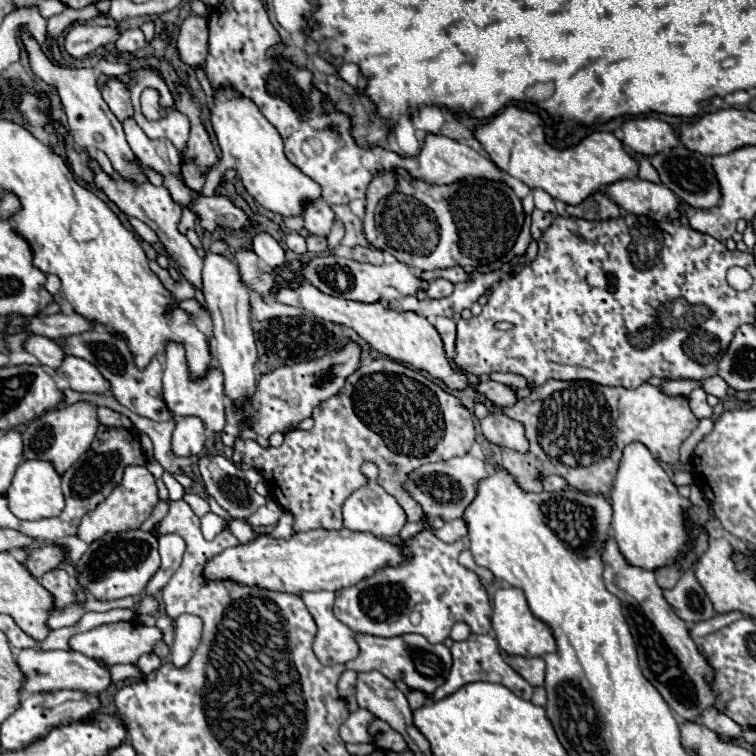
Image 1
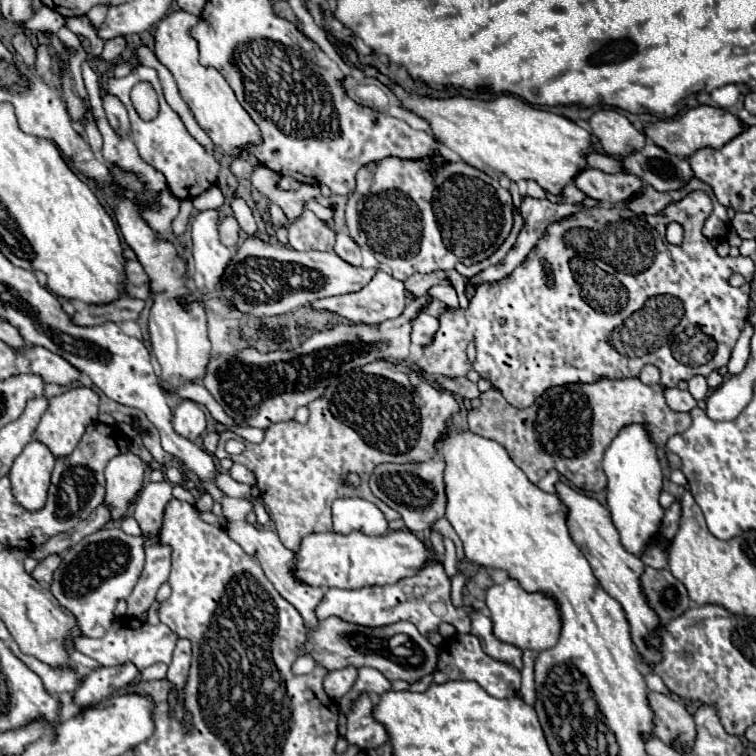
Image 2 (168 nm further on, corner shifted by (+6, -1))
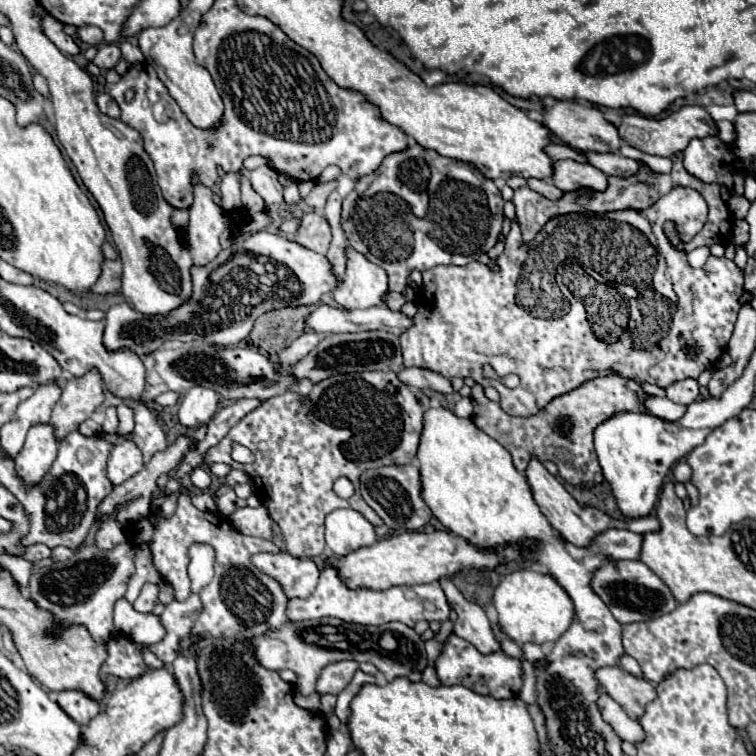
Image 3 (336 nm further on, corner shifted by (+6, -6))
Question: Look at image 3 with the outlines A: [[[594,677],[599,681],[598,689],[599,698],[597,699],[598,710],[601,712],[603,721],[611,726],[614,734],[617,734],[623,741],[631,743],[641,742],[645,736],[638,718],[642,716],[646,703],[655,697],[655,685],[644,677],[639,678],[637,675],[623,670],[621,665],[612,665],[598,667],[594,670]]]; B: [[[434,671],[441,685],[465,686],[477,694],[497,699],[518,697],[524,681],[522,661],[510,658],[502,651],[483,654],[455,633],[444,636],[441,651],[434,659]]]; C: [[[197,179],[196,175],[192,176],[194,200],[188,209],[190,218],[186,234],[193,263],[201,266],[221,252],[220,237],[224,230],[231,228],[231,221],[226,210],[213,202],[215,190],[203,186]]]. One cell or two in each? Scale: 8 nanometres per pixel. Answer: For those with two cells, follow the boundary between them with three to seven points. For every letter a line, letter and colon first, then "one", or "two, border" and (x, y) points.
A: two, border (600, 687), (633, 719), (637, 720)
B: one
C: one

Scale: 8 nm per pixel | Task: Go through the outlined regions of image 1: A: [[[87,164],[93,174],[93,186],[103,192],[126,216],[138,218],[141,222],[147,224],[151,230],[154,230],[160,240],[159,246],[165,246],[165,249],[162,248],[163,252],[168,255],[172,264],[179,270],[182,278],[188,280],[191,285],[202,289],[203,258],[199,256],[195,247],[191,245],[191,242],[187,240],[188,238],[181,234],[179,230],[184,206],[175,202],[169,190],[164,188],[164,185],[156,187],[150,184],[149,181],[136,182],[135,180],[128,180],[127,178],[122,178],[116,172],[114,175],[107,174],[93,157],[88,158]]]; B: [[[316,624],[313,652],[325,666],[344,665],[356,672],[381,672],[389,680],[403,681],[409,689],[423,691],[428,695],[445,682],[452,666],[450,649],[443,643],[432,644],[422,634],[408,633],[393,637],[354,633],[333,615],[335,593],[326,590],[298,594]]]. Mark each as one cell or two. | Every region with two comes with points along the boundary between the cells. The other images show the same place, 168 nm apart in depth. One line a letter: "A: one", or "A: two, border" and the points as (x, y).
A: one
B: two, border (355, 633), (353, 638), (358, 646), (358, 653), (353, 659), (342, 663)

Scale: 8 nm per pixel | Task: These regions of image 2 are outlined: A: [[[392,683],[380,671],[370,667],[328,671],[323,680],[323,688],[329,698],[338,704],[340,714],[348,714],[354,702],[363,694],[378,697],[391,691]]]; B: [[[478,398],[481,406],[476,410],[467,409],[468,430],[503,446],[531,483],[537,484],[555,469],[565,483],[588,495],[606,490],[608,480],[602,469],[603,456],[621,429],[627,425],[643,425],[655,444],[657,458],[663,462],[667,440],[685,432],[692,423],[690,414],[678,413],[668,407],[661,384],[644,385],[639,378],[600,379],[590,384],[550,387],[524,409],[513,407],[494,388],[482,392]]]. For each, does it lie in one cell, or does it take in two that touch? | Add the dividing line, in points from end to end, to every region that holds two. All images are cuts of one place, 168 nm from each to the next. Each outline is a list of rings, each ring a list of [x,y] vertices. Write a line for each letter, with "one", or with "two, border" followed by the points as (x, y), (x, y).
A: two, border (358, 670), (349, 691), (336, 702)
B: one

